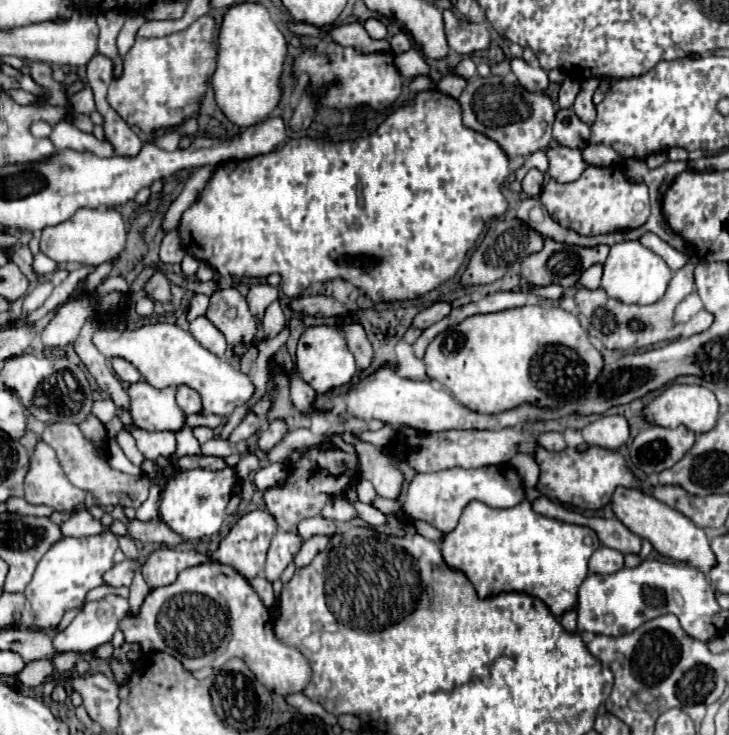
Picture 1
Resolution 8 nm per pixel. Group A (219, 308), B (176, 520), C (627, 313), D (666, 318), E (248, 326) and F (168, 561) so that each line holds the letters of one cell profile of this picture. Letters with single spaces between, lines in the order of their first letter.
A E
B
C D
F

